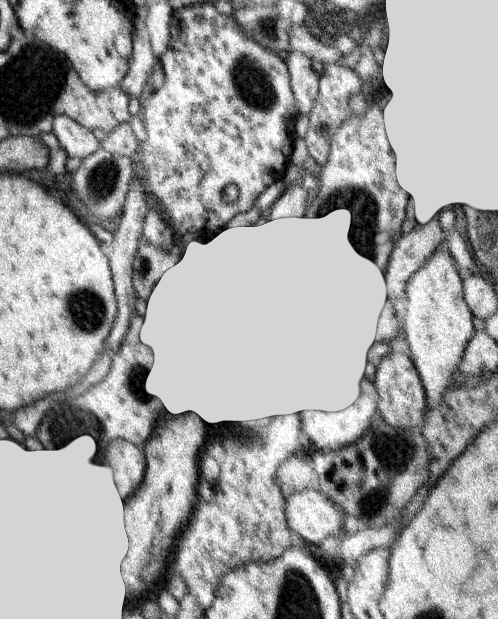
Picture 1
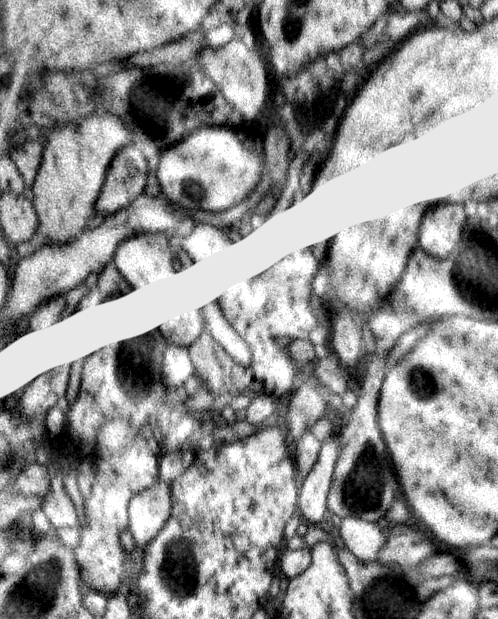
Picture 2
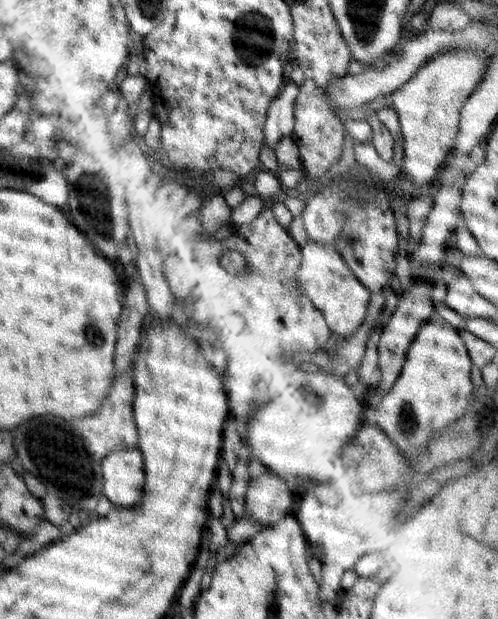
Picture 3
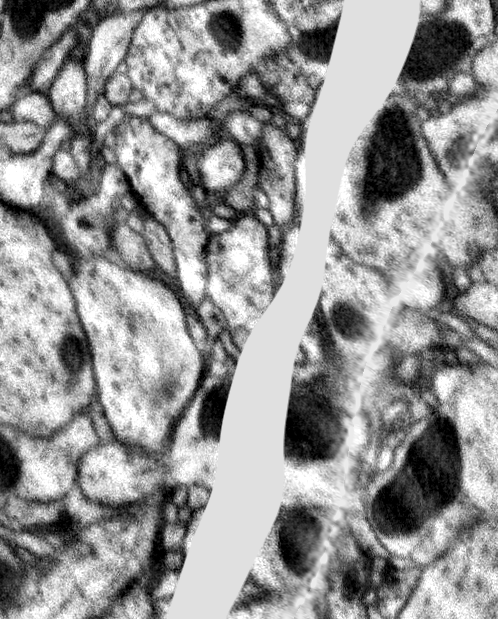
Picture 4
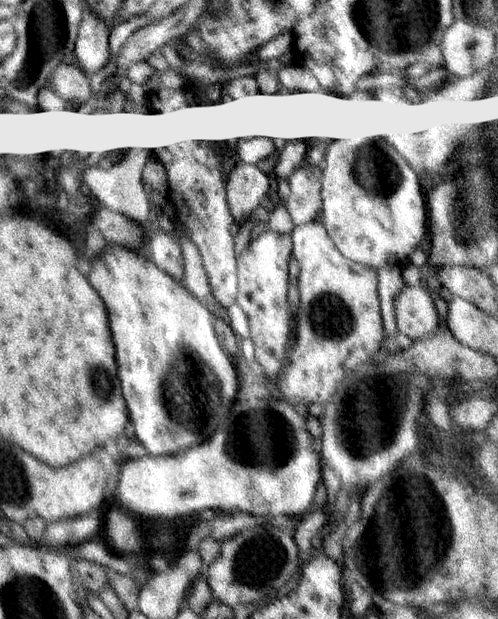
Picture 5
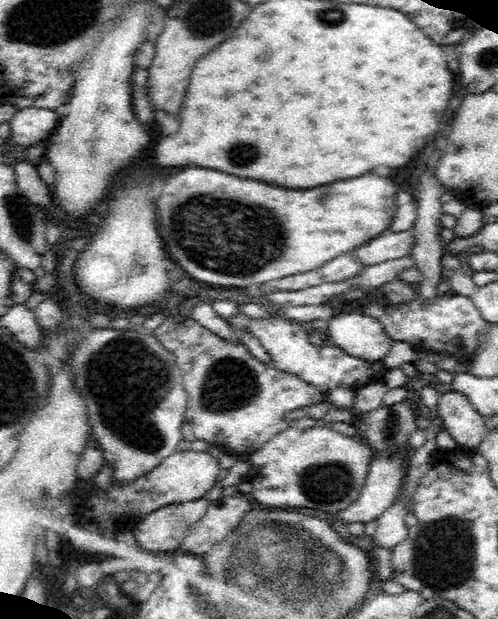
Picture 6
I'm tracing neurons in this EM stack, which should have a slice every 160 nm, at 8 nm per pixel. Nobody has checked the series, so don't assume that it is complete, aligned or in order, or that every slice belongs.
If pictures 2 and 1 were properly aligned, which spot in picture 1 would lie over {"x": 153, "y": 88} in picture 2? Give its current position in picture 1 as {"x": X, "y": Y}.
{"x": 405, "y": 478}

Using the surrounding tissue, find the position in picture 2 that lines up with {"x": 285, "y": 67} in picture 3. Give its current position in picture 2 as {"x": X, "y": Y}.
{"x": 149, "y": 545}

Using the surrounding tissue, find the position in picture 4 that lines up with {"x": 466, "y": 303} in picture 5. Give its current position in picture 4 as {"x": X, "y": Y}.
{"x": 493, "y": 282}

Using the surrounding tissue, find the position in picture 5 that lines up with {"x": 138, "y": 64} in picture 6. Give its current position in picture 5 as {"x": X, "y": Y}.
{"x": 63, "y": 530}

